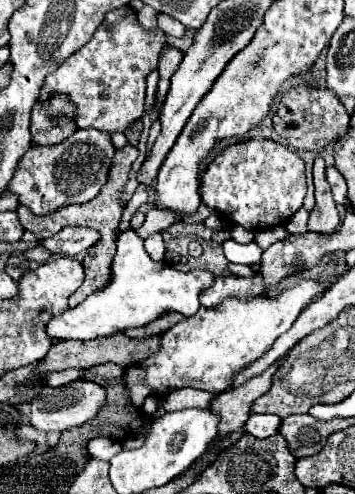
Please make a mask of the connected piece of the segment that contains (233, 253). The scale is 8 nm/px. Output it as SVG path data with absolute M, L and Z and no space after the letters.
M226 240L222 244L224 256L234 264L248 264L252 268L260 268L262 260L262 248L252 240L250 244L238 244L234 240Z

